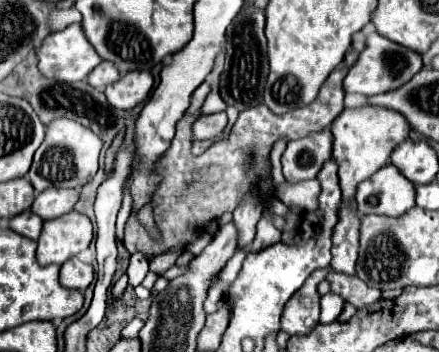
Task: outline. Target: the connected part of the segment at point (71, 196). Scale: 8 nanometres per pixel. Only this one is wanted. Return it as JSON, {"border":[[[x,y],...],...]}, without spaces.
{"border":[[[48,187],[46,191],[38,193],[30,211],[36,213],[38,217],[46,219],[56,219],[68,211],[74,209],[78,201],[78,191],[76,189],[62,189],[62,187]]]}

